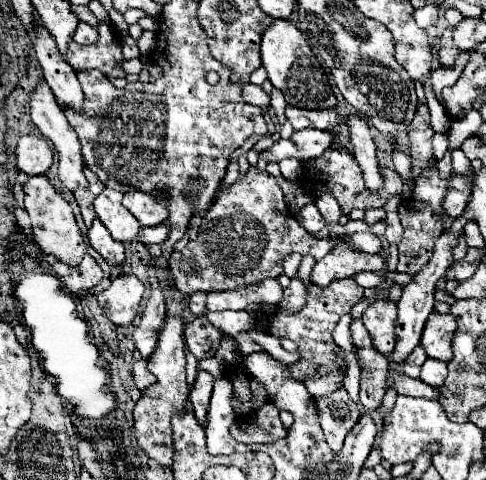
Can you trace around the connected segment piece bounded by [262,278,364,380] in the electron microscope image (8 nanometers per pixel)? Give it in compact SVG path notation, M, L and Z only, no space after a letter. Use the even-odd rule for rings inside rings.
M354 278L336 280L326 288L318 288L316 284L308 284L308 302L300 312L290 314L290 312L278 310L274 316L262 316L266 320L266 324L268 324L268 334L272 334L276 338L288 338L298 346L302 358L300 358L300 362L290 366L290 372L292 372L292 376L296 380L304 380L306 376L310 376L312 366L328 368L330 364L336 364L336 366L344 368L342 360L338 360L336 354L334 354L334 350L338 346L332 340L332 332L334 332L340 316L348 314L352 310L352 306L356 302L360 302L362 298L364 298L364 288L360 288L354 282Z

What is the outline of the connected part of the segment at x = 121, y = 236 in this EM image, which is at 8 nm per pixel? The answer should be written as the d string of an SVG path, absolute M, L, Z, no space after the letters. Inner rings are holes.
M106 188L94 200L94 210L98 220L108 228L110 236L118 242L132 242L142 228L138 220L122 206L122 192L118 190Z

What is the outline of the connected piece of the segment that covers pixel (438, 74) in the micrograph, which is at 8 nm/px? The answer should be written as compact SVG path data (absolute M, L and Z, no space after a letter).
M463 51L456 59L454 66L440 66L432 71L430 75L431 86L440 103L442 103L442 89L446 86L453 86L457 82L469 57L470 53L468 51Z

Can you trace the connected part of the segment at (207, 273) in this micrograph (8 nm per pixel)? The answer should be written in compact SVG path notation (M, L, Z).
M250 168L244 180L238 180L228 190L222 190L222 194L206 212L202 226L198 228L198 236L182 250L174 250L170 254L168 270L178 292L188 296L194 292L254 286L266 278L278 278L282 274L280 262L288 254L312 254L316 260L320 260L340 240L348 240L352 246L370 254L382 252L382 240L370 232L356 232L350 236L322 240L312 238L290 214L278 180L268 172Z

